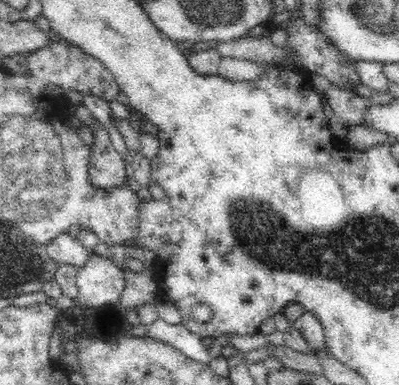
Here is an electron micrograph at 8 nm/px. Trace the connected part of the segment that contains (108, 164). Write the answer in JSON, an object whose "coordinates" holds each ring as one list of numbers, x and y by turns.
{"coordinates":[[83,104,75,106,73,114,82,125,87,127,93,138,88,171,90,184,99,189,125,185,125,163,123,157,113,147,107,129]]}

